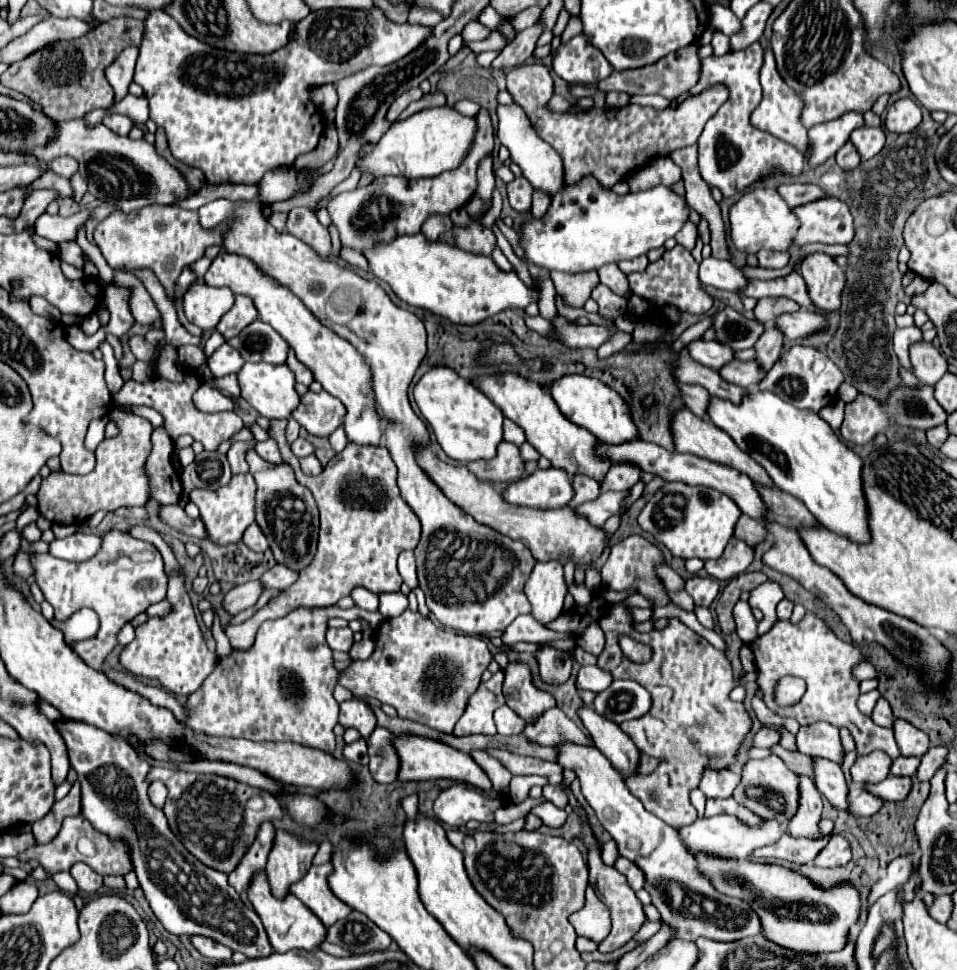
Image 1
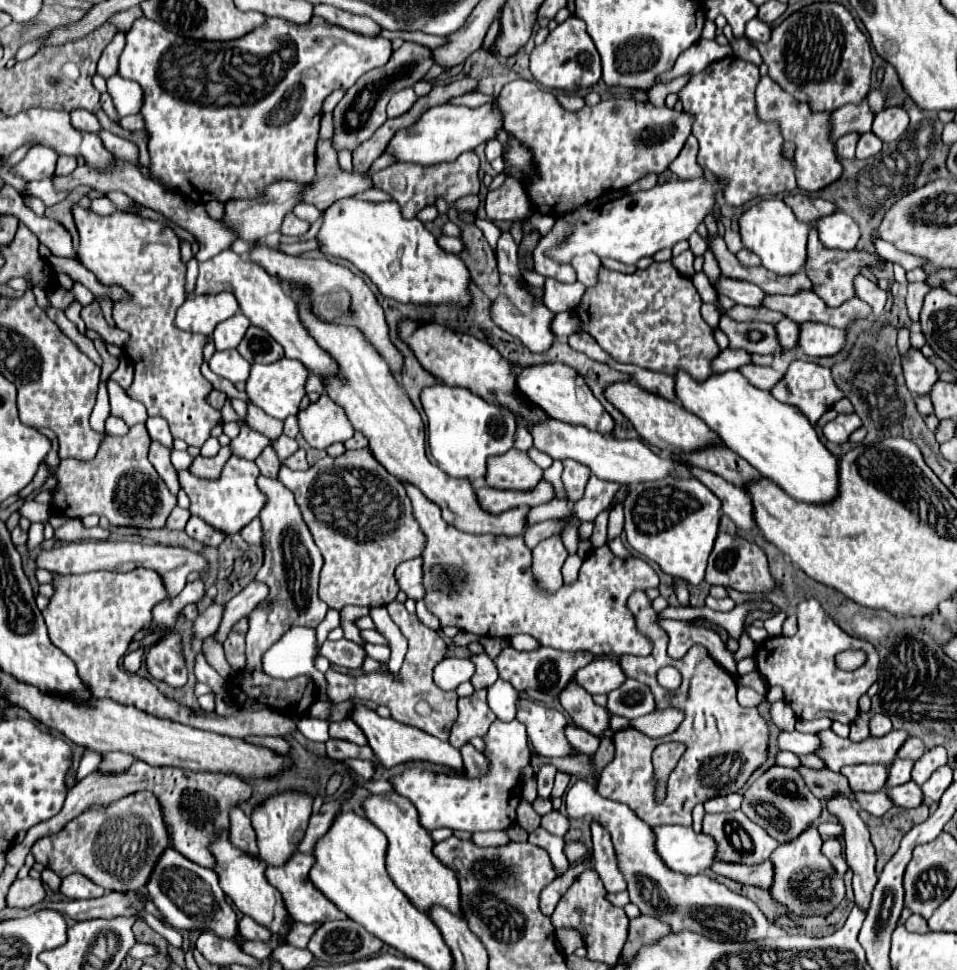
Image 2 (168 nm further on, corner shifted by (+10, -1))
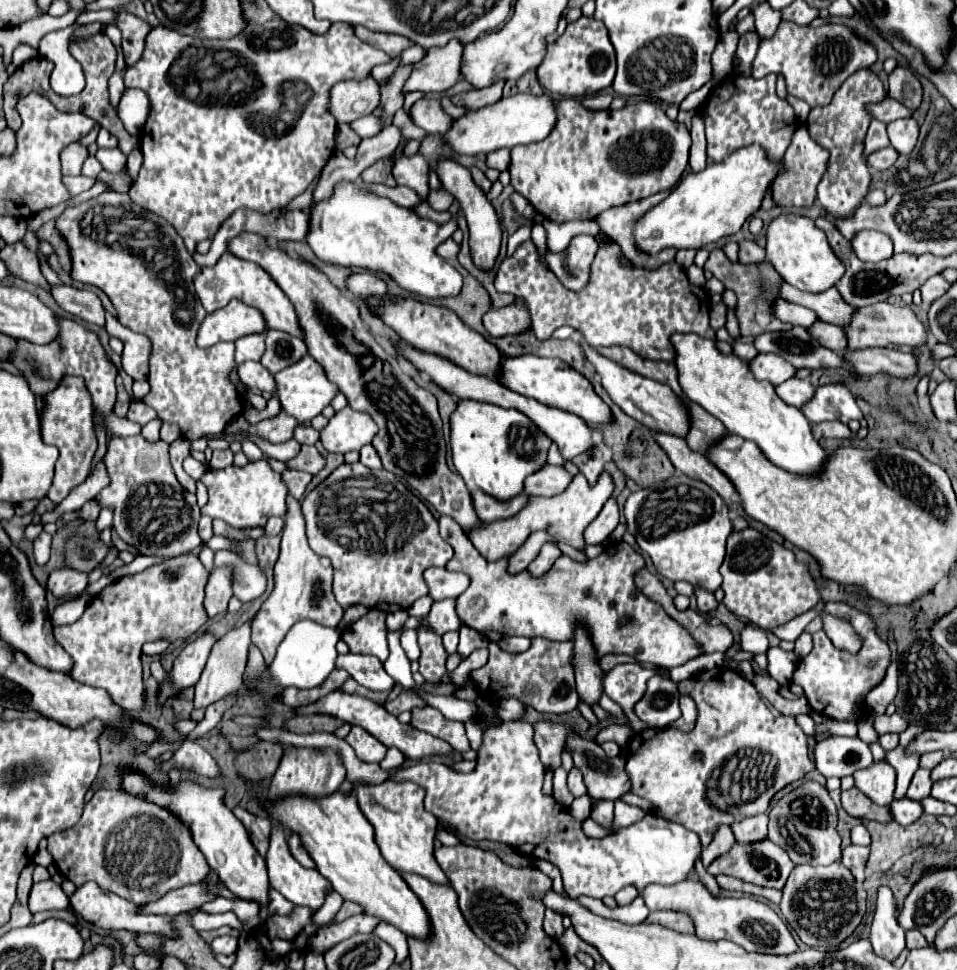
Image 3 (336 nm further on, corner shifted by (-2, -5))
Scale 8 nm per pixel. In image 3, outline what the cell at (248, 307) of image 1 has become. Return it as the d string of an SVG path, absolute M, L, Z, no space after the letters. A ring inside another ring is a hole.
M248 334L248 338L238 338L236 342L236 364L246 360L260 360L264 354L264 334Z

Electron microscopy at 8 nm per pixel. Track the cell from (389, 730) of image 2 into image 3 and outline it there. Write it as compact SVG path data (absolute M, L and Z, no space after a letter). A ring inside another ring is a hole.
M332 692L324 698L320 698L318 702L314 704L308 704L308 706L302 706L298 708L298 714L316 714L316 712L322 712L322 714L330 714L330 716L336 716L352 726L362 726L366 732L370 732L374 738L378 738L386 748L392 748L396 746L408 760L420 760L424 756L434 756L434 754L440 754L440 756L450 756L454 752L454 748L448 746L448 742L436 738L436 736L430 736L426 732L418 732L414 730L410 724L402 724L398 722L396 716L392 716L390 712L386 712L378 702L372 702L368 698L362 698L362 696L356 696L356 694L346 694L346 692Z

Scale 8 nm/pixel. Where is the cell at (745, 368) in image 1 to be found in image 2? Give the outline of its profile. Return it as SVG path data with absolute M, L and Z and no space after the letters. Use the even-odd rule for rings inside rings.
M756 364L744 366L744 370L740 370L740 372L750 380L750 384L754 384L756 388L766 390L766 392L770 392L776 386L776 382L780 382L784 376L784 372L776 372L774 368L764 368L764 366L756 366Z

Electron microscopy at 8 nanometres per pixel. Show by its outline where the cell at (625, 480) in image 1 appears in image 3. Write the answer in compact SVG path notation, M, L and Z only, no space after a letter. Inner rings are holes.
M612 496L608 498L600 514L584 530L586 544L602 544L604 540L608 540L608 536L614 532L616 526L618 526L618 504L616 498Z

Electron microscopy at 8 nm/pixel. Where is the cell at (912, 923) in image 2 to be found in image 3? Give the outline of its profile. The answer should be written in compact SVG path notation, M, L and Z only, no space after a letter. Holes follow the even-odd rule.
M908 930L906 932L906 946L908 948L924 948L924 946L928 946L928 940L920 934L920 930Z

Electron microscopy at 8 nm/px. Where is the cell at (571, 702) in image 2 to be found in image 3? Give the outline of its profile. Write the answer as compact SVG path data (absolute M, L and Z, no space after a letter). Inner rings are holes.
M578 628L574 636L574 672L576 672L576 690L580 702L594 706L602 696L602 670L596 664L596 654L590 644L586 630Z

